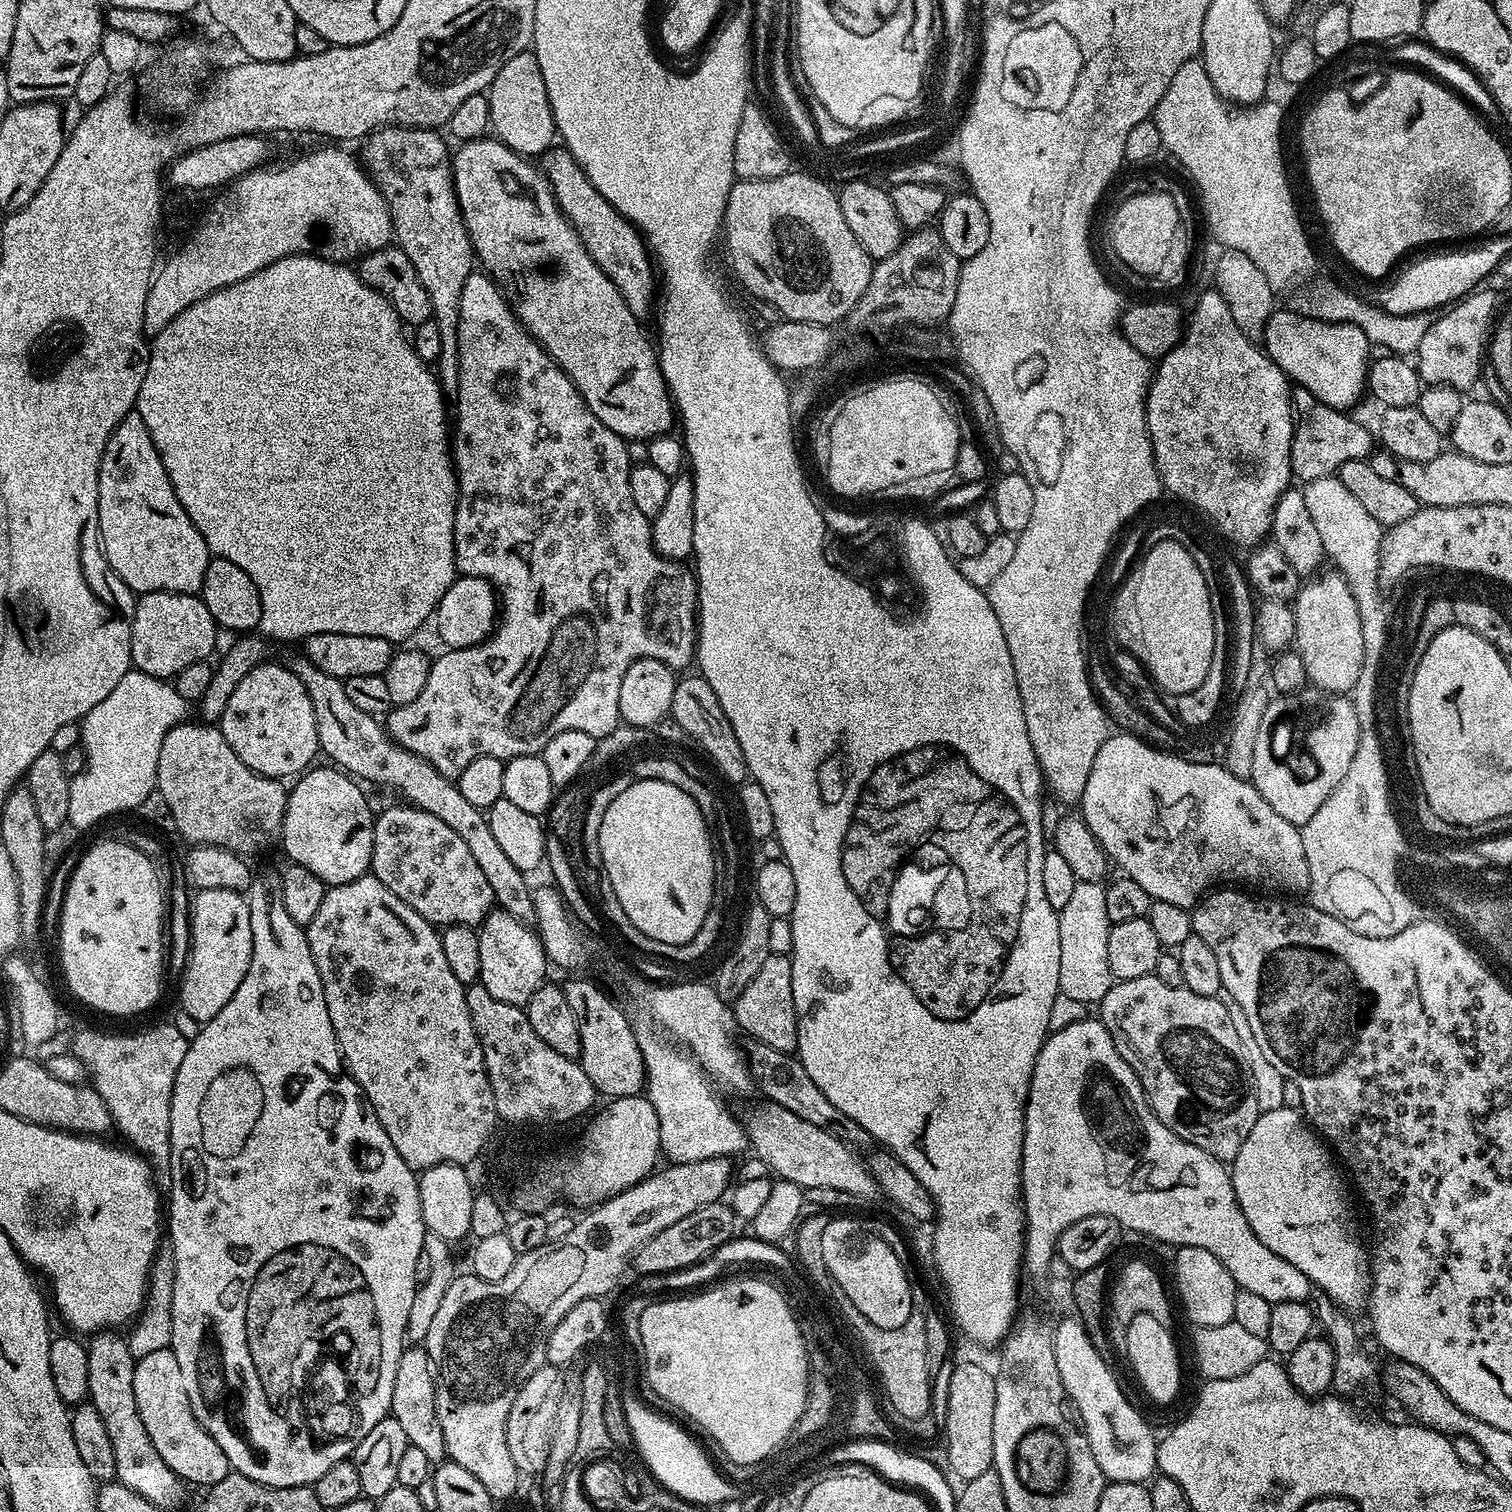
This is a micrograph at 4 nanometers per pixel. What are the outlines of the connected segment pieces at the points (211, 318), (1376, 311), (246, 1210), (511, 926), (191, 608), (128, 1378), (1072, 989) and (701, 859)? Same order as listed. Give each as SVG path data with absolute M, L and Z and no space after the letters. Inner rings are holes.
M305 254L302 256L287 256L262 270L258 274L250 274L250 278L242 278L242 282L234 282L182 310L173 320L165 326L156 336L151 337L148 349L148 365L146 378L142 378L142 386L138 390L135 411L146 422L146 430L150 430L150 438L162 458L162 466L166 466L166 474L178 494L178 502L190 514L190 522L202 534L209 553L213 557L234 562L234 566L242 566L246 574L250 574L250 582L258 586L258 598L262 598L262 618L259 631L267 634L273 641L297 640L303 641L314 634L366 634L370 638L386 638L393 642L408 642L422 625L429 623L436 611L438 602L442 602L442 594L450 590L458 575L456 570L456 555L454 554L454 514L456 513L456 469L450 451L450 424L444 421L444 403L446 397L440 390L440 381L433 369L425 360L418 358L412 348L411 339L406 335L405 325L400 323L398 314L382 294L378 294L366 282L360 280L359 271L344 262L326 260L323 256Z
M1309 283L1299 290L1293 291L1291 311L1309 316L1315 320L1325 320L1335 324L1353 324L1366 334L1369 345L1381 344L1381 349L1389 353L1411 357L1418 350L1422 338L1426 335L1426 330L1430 330L1433 317L1427 312L1392 314L1380 308L1375 303L1367 304L1364 300L1359 300L1352 292L1347 292L1344 288L1335 288L1332 284Z
M279 871L253 875L252 884L246 889L252 935L250 970L246 970L242 986L234 990L234 998L230 998L230 1002L226 1002L216 1017L207 1021L200 1033L190 1041L174 1082L173 1102L170 1106L172 1182L166 1192L166 1236L172 1239L170 1255L174 1268L170 1347L182 1369L182 1382L186 1382L192 1413L196 1421L211 1434L214 1442L222 1446L222 1454L226 1454L229 1469L271 1488L302 1488L315 1485L316 1480L322 1478L326 1470L330 1470L330 1466L349 1459L356 1451L358 1442L362 1442L362 1438L366 1438L366 1434L370 1434L370 1430L374 1430L374 1426L378 1426L378 1422L391 1413L398 1362L406 1347L407 1318L417 1290L415 1267L418 1254L423 1250L426 1229L422 1222L417 1173L404 1161L402 1154L394 1150L394 1142L390 1142L382 1122L378 1122L364 1093L345 1069L334 1026L330 1022L330 1010L326 1010L322 978L310 954L307 931L296 924L294 918L290 918L282 903L280 878ZM248 1308L252 1308L252 1320L244 1316ZM240 1328L252 1328L252 1332L256 1332L256 1336L252 1336L252 1340L256 1340L256 1348L260 1348L260 1356L256 1356L256 1368L260 1368L260 1376L264 1376L264 1380L268 1380L268 1376L284 1380L288 1372L292 1372L292 1376L296 1376L296 1372L304 1372L304 1376L312 1376L312 1380L316 1380L316 1376L320 1376L320 1380L328 1380L328 1384L320 1384L320 1388L328 1388L328 1396L336 1400L336 1420L240 1420ZM208 1331L212 1331L220 1347L224 1384L228 1387L228 1397L224 1404L218 1405L213 1412L208 1412L208 1400L200 1385L200 1343L207 1338Z
M503 910L489 912L478 931L478 955L482 961L478 983L493 998L498 998L498 1002L527 1005L530 994L534 994L534 990L545 983L550 967L539 935L525 921L514 918Z
M145 592L137 599L132 622L132 662L146 674L175 678L186 666L208 660L216 644L218 625L199 595L187 592Z
M116 1330L97 1332L87 1341L88 1365L90 1366L90 1382L88 1394L90 1403L102 1414L102 1423L110 1434L110 1442L114 1445L114 1466L116 1480L125 1484L130 1490L142 1494L154 1506L161 1510L180 1508L184 1504L185 1481L162 1462L162 1454L154 1450L154 1442L150 1442L150 1434L146 1434L146 1426L142 1426L142 1414L138 1414L138 1406L134 1402L134 1370L137 1359L132 1356L127 1339Z
M1078 882L1066 906L1058 910L1058 982L1060 994L1092 1006L1112 989L1114 983L1106 962L1106 938L1110 927L1106 918L1105 885L1100 882Z
M636 780L629 783L629 786L614 802L610 803L610 808L602 817L602 828L599 831L598 845L601 847L602 872L608 875L606 884L613 888L613 893L618 894L618 902L626 910L626 918L634 924L644 935L648 935L658 942L666 943L686 943L694 934L698 933L698 928L702 926L703 919L711 908L712 895L715 890L715 858L717 853L712 850L713 833L710 831L709 821L704 819L702 810L695 804L694 798L690 794L684 793L669 782Z

